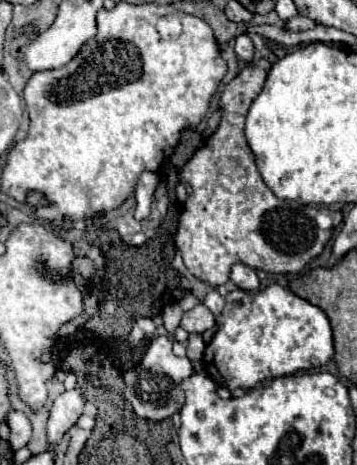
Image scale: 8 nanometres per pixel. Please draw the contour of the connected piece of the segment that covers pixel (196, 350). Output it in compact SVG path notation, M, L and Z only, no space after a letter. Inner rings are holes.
M192 333L190 339L188 339L188 351L186 351L188 359L200 361L200 359L202 359L202 353L204 353L204 347L206 347L206 345L202 343L202 337L196 335L196 333Z

